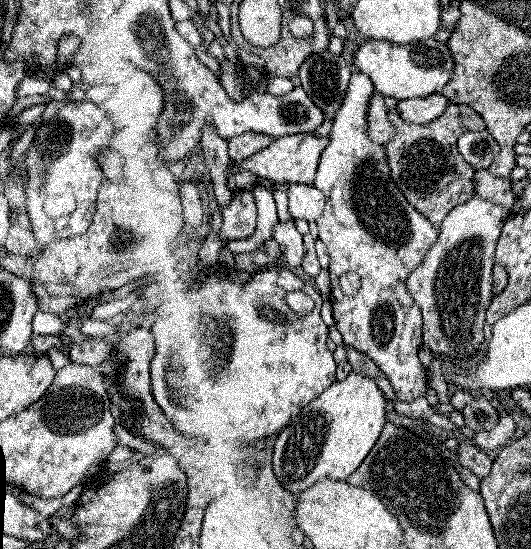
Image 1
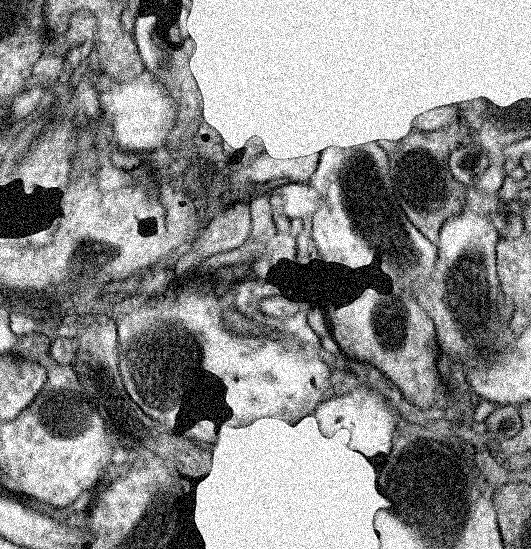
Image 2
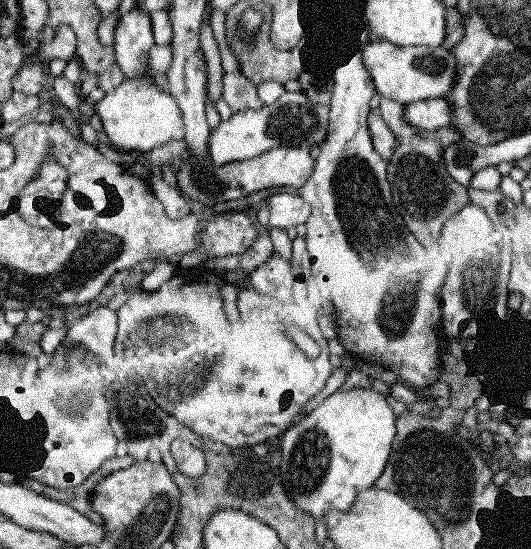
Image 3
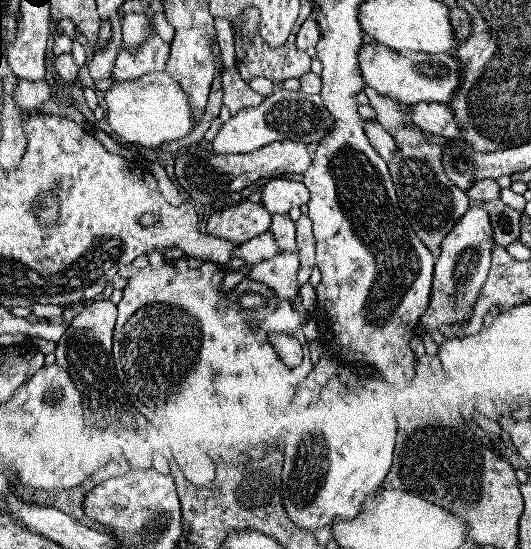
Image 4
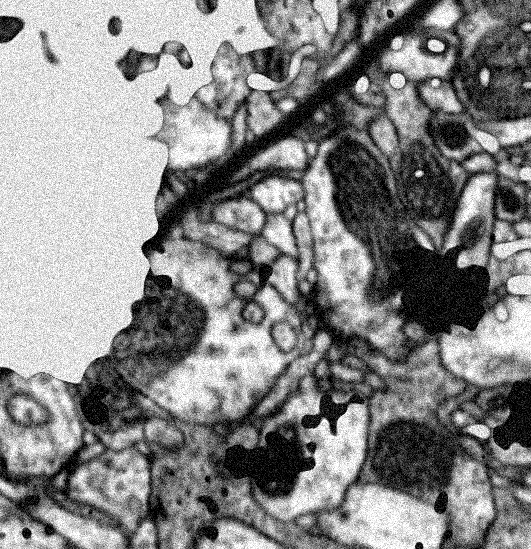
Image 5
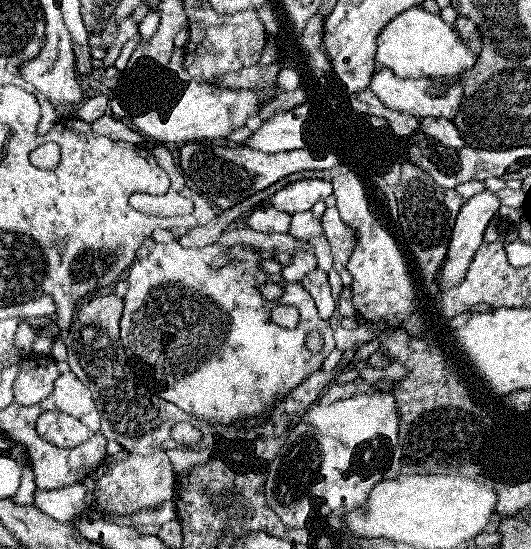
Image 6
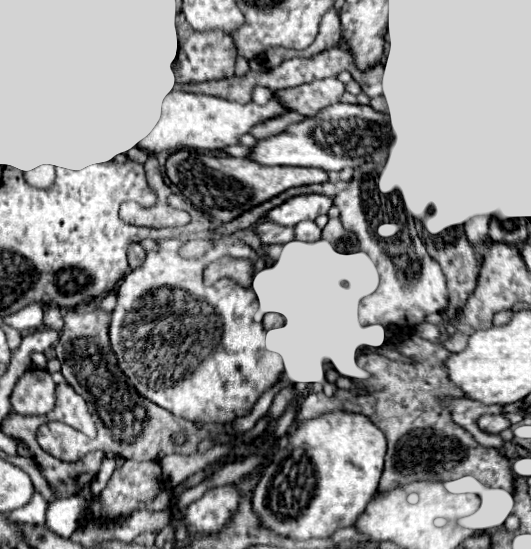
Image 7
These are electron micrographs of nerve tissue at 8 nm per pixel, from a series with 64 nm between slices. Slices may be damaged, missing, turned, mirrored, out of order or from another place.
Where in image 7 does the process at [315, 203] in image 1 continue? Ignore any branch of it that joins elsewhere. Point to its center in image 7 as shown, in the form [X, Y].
[303, 207]

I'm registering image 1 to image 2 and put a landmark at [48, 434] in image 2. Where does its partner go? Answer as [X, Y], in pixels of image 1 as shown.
[49, 429]

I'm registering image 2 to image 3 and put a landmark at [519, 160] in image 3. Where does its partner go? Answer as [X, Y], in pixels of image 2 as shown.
[522, 160]

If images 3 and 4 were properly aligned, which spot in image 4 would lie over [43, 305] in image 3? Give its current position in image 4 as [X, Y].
[53, 300]

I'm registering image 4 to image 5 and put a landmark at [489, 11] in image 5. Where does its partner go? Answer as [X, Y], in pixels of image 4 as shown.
[496, 37]

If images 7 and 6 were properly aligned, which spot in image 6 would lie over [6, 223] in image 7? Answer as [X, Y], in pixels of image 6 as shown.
[15, 202]

